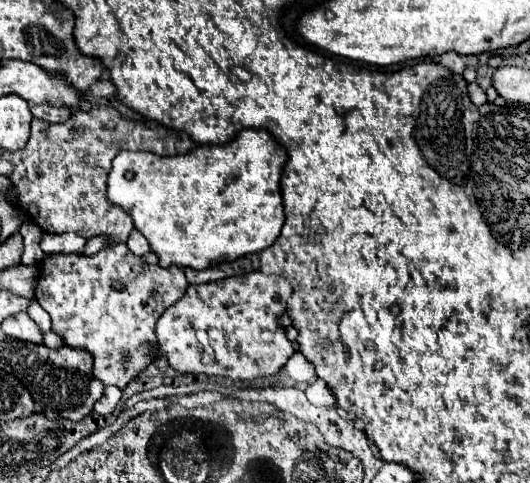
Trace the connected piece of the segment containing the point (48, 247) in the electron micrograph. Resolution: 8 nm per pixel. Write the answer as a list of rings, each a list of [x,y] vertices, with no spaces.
[[[44,234],[40,246],[46,254],[60,254],[60,252],[78,252],[86,246],[84,238],[76,234]]]

